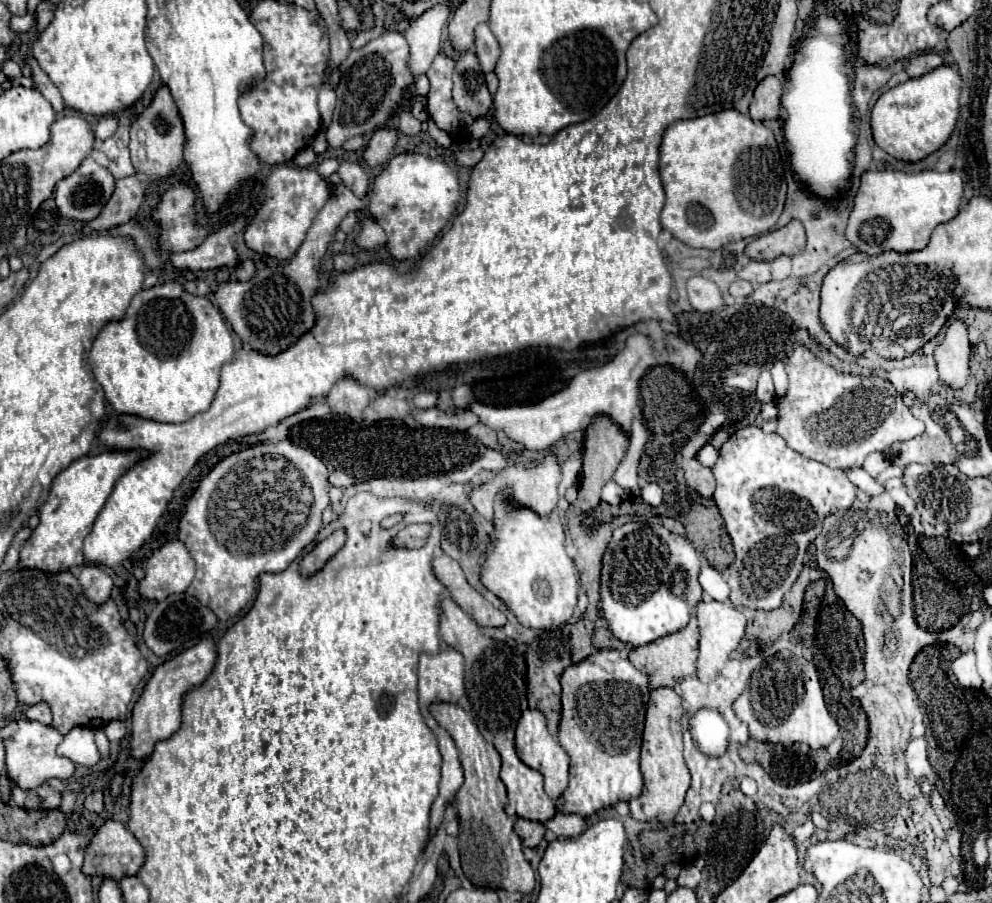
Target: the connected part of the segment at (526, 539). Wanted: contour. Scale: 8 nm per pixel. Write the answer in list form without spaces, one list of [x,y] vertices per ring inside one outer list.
[[[502,487],[494,497],[494,517],[492,517],[494,537],[480,567],[480,581],[484,583],[486,589],[490,589],[496,597],[500,597],[506,603],[506,607],[516,615],[516,619],[524,627],[538,629],[538,627],[562,625],[572,619],[578,601],[578,577],[574,561],[564,551],[564,527],[556,511],[552,511],[544,521],[530,507],[516,505],[514,501],[510,501],[512,497],[510,491],[512,491],[510,487]]]

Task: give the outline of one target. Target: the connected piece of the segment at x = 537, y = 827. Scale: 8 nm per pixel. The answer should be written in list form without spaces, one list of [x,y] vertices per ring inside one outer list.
[[[516,819],[514,829],[520,835],[522,845],[532,847],[532,849],[540,845],[540,841],[544,837],[544,831],[546,831],[542,823],[532,823],[532,821],[526,821],[526,819]]]

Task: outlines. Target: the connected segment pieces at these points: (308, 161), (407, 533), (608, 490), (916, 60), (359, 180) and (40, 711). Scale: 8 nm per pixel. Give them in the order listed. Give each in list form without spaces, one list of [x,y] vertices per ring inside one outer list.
[[[311,146],[301,149],[293,159],[293,164],[297,167],[308,167],[316,163],[317,154],[313,151]]]
[[[406,525],[394,539],[392,547],[402,547],[402,549],[420,549],[426,543],[430,525]]]
[[[608,481],[608,483],[604,485],[604,489],[602,489],[602,501],[610,503],[610,505],[618,505],[624,497],[626,497],[626,495],[624,495],[624,489],[618,487],[614,481]]]
[[[924,53],[924,55],[916,55],[908,61],[906,65],[906,73],[908,77],[922,77],[924,73],[930,73],[932,69],[944,65],[944,59],[938,53]]]
[[[344,161],[338,169],[338,175],[342,183],[357,197],[363,198],[367,193],[368,173],[364,167],[356,161]]]
[[[38,703],[38,705],[34,705],[34,707],[28,707],[26,711],[24,711],[24,715],[26,715],[26,719],[30,719],[30,721],[38,721],[38,723],[44,723],[44,725],[50,725],[52,721],[52,713],[50,713],[50,709],[48,709],[48,705],[46,703]]]

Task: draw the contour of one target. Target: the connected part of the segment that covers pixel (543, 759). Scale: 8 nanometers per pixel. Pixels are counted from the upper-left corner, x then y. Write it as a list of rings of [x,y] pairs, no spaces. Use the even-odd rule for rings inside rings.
[[[526,709],[522,712],[516,725],[516,753],[520,761],[544,775],[544,789],[552,799],[558,799],[568,785],[568,755],[560,747],[558,739],[548,733],[546,719],[537,709]]]

